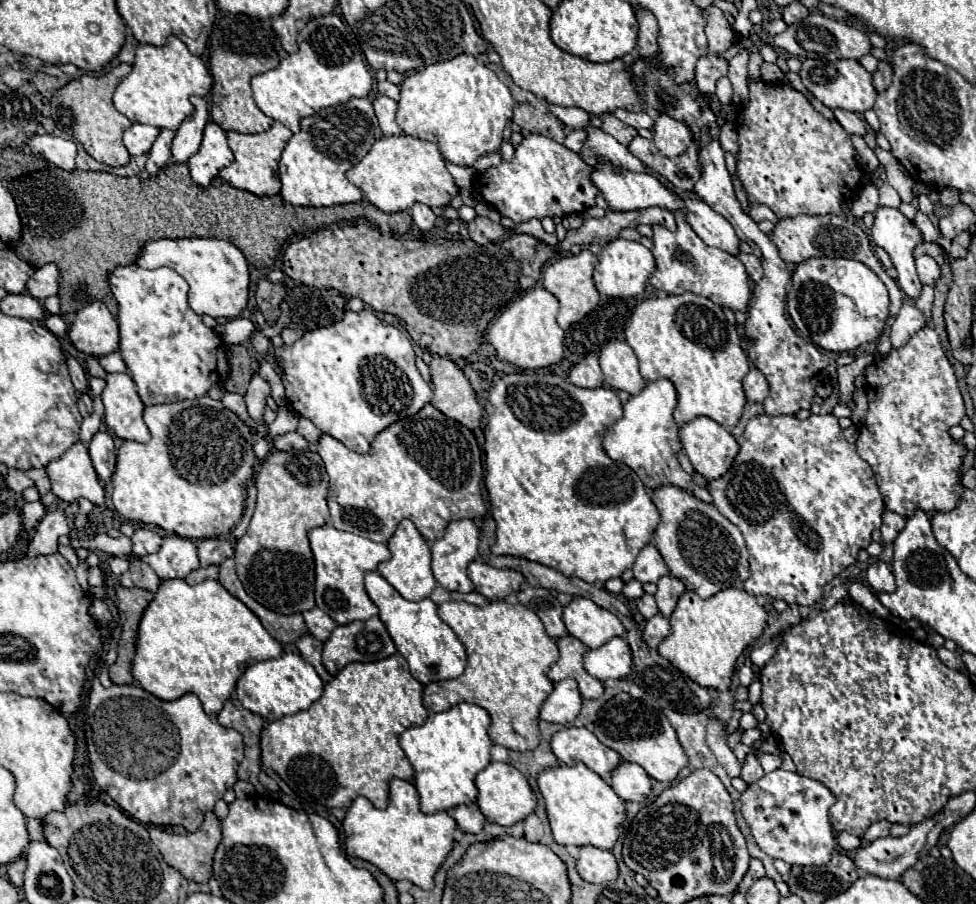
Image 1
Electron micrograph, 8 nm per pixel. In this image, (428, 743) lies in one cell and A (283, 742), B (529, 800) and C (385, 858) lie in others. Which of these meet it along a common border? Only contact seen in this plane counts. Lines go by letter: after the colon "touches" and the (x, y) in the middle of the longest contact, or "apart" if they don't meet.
A: touches (403, 749)
B: touches (475, 783)
C: touches (419, 803)

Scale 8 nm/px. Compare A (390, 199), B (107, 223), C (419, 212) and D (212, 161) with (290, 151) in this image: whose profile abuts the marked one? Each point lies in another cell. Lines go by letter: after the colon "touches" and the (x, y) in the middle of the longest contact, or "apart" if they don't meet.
A: touches (354, 165)
B: touches (316, 206)
C: apart
D: apart

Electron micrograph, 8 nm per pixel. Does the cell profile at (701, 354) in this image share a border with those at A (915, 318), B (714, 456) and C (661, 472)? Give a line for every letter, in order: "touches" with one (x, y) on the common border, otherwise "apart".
A: apart
B: touches (709, 418)
C: touches (675, 394)

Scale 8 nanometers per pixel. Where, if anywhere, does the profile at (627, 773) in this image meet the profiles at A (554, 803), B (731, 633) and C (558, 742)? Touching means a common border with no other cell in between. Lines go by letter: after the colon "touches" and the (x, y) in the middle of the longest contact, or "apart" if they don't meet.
A: touches (615, 792)
B: apart
C: touches (613, 770)

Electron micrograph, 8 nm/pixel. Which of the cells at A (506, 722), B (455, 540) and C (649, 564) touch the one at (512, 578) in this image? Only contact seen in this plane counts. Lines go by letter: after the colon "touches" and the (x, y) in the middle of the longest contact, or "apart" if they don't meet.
A: touches (496, 599)
B: touches (468, 576)
C: apart

